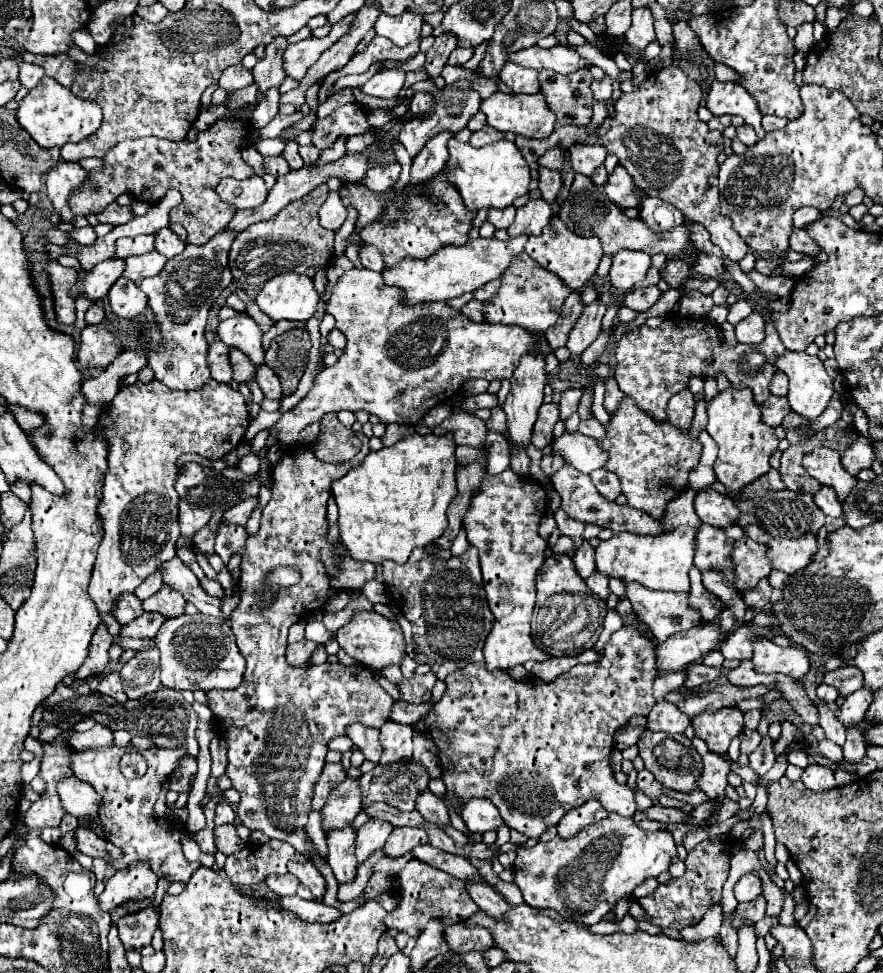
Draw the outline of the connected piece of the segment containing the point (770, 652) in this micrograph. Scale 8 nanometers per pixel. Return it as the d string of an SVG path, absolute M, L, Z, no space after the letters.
M764 638L764 640L754 640L754 670L762 672L762 674L788 674L790 678L800 680L808 668L810 668L810 660L808 654L792 644L788 648L780 648L776 646L772 640Z

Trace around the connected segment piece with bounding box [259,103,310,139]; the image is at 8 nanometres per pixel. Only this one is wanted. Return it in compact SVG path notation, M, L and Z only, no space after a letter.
M307 103L303 104L301 108L302 111L296 111L295 113L290 115L277 114L270 123L259 130L261 138L276 138L280 135L282 130L286 129L289 126L292 126L294 123L307 116L310 112Z

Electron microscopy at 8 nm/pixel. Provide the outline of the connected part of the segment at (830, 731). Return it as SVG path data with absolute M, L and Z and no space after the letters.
M816 704L816 708L818 708L818 724L826 732L826 738L832 740L834 744L842 746L846 742L846 728L840 724L840 720L836 718L836 714L828 706Z

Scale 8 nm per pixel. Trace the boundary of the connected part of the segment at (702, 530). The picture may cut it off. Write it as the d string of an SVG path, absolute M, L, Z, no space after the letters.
M702 524L696 532L694 566L698 570L708 570L708 568L720 570L720 572L724 572L726 580L732 584L732 580L734 580L732 560L730 560L732 546L734 546L734 542L720 528Z

